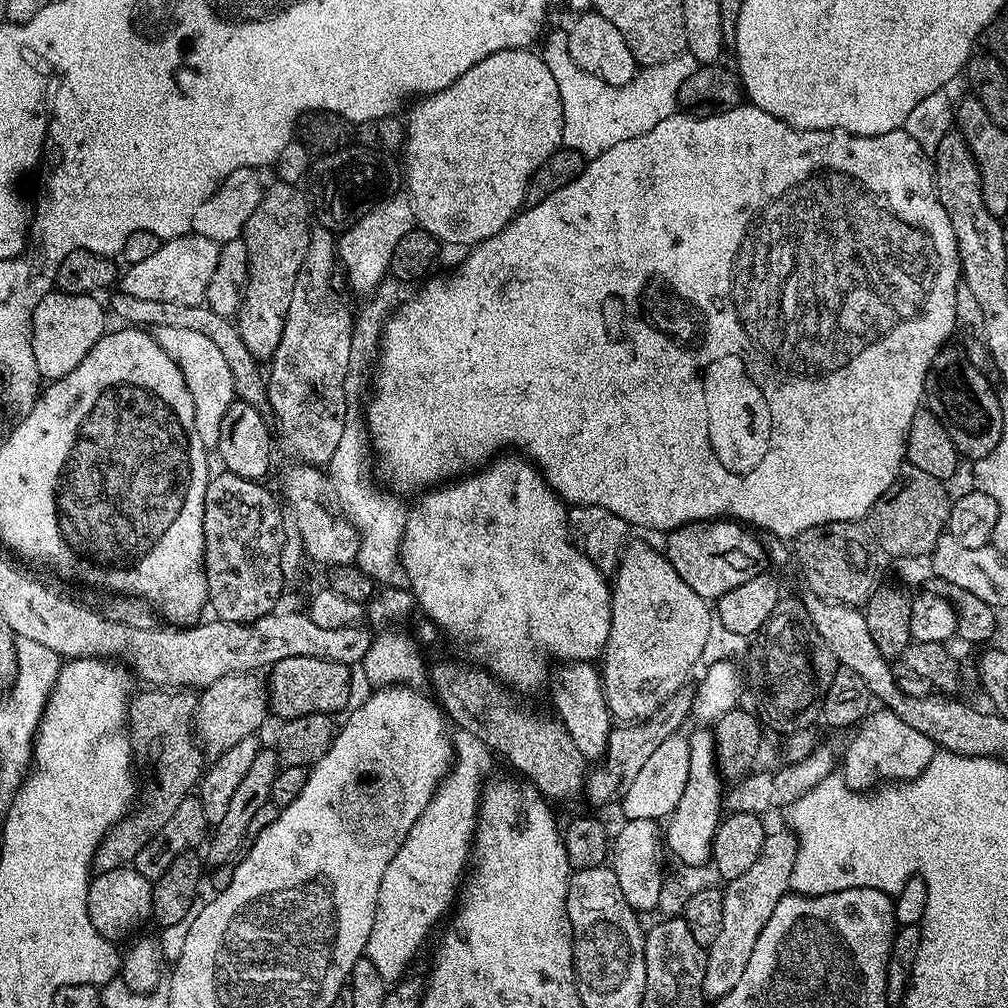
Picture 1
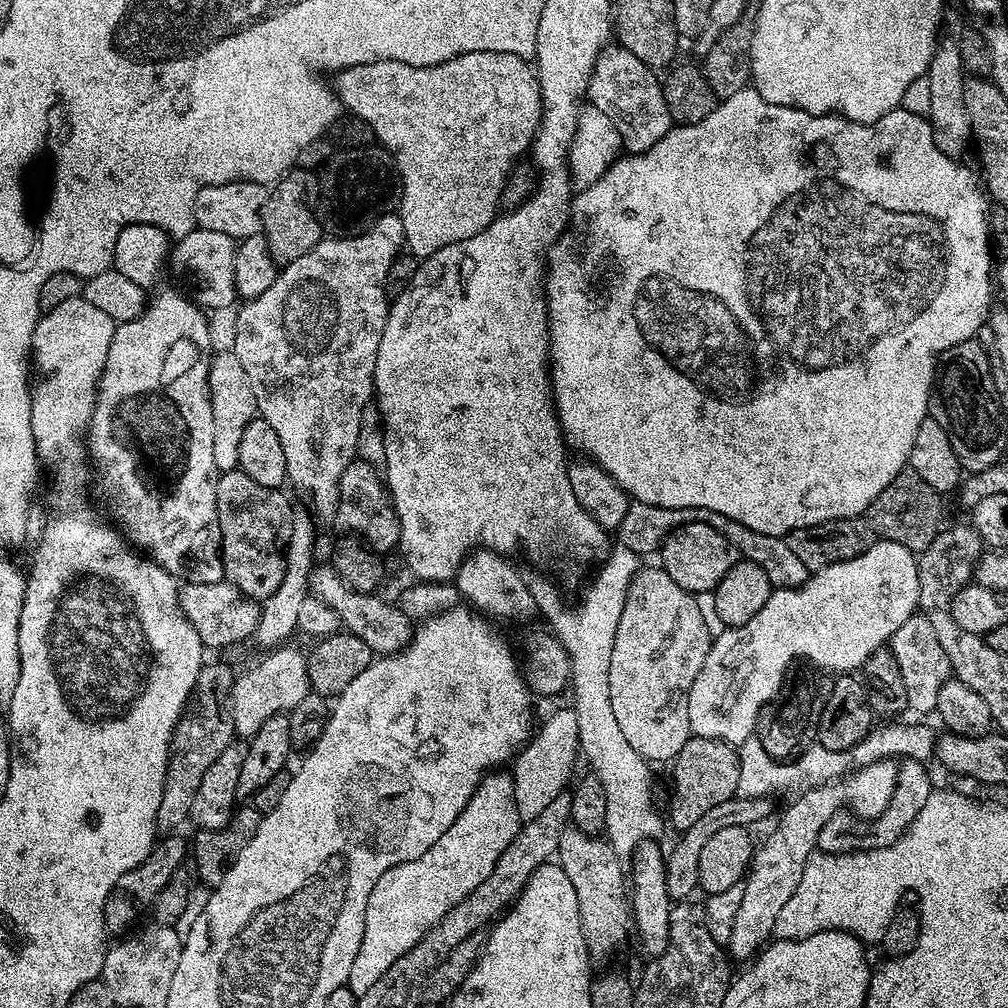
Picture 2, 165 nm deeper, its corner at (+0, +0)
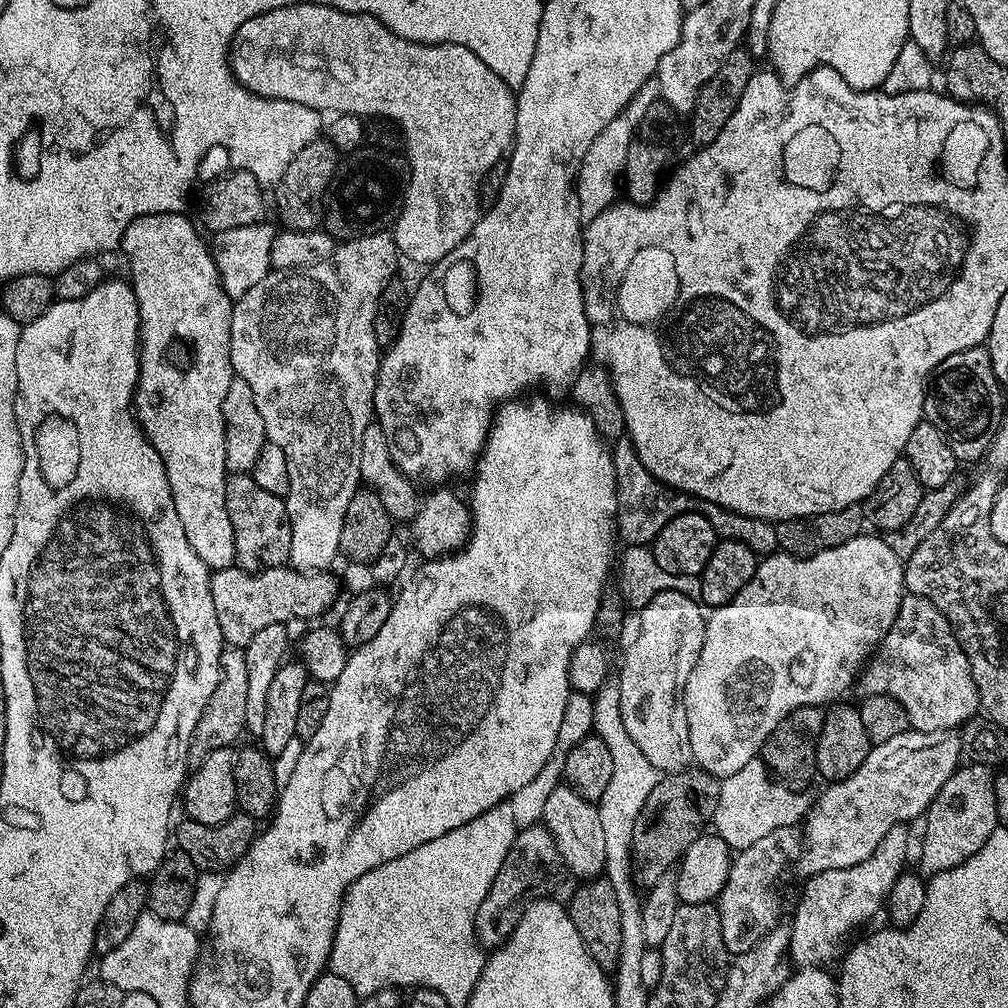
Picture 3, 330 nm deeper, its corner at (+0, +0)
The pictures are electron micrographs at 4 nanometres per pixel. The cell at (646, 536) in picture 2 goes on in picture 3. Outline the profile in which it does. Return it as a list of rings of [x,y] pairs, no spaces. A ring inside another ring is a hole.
[[[621,438],[611,445],[612,461],[616,471],[616,530],[619,539],[625,545],[651,545],[656,539],[658,530],[666,526],[678,514],[697,512],[714,526],[717,537],[725,540],[741,540],[750,550],[757,554],[771,554],[777,551],[776,524],[762,518],[750,518],[746,514],[738,514],[734,510],[726,510],[714,502],[706,502],[688,492],[677,492],[661,480],[656,480],[646,466],[638,458],[631,439]]]

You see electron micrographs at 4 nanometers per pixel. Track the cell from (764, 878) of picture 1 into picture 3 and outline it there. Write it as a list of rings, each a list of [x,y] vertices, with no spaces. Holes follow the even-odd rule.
[[[909,730],[898,734],[898,738],[890,738],[890,742],[873,746],[866,762],[862,762],[862,766],[858,766],[850,778],[829,783],[828,789],[817,800],[815,797],[802,824],[806,833],[806,848],[812,851],[814,859],[821,860],[824,868],[849,868],[862,862],[874,850],[878,850],[878,842],[890,834],[894,825],[907,825],[908,820],[919,821],[931,806],[933,798],[961,764],[961,733],[956,730]]]

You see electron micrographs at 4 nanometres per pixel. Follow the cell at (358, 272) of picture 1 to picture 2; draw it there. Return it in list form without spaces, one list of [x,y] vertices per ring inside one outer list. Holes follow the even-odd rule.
[[[389,214],[379,216],[364,232],[356,236],[341,236],[339,238],[321,238],[302,258],[294,258],[289,264],[283,265],[277,271],[274,282],[258,298],[243,301],[239,305],[240,313],[236,316],[236,325],[232,328],[232,344],[230,351],[242,362],[242,370],[246,370],[246,378],[250,378],[250,386],[254,390],[256,410],[259,419],[270,422],[274,426],[274,434],[282,441],[282,451],[286,453],[287,483],[293,484],[300,492],[308,495],[308,504],[317,517],[331,521],[336,515],[336,507],[340,505],[340,483],[346,466],[357,459],[356,447],[360,441],[360,427],[364,424],[364,414],[374,396],[374,366],[378,358],[378,342],[382,342],[382,330],[386,326],[390,300],[384,292],[384,283],[390,271],[391,263],[400,255],[405,247],[404,231],[399,215]]]

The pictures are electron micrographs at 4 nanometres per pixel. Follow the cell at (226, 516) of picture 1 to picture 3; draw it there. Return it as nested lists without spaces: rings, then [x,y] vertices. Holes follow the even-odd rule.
[[[232,474],[226,482],[226,511],[230,514],[230,526],[234,526],[235,563],[248,572],[266,568],[278,568],[288,564],[290,554],[290,518],[284,505],[285,497],[269,494],[254,482],[251,474]]]

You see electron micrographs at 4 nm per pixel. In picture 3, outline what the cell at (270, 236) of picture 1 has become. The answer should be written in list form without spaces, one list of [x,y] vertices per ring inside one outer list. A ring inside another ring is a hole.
[[[317,138],[309,142],[306,146],[302,146],[302,150],[298,150],[298,154],[294,158],[294,162],[290,162],[290,166],[286,166],[286,170],[282,174],[282,178],[274,186],[276,192],[276,212],[280,215],[280,220],[285,229],[294,232],[312,232],[315,228],[321,227],[324,223],[324,189],[332,180],[332,175],[336,172],[338,163],[338,153],[336,147],[333,146],[326,138]]]

